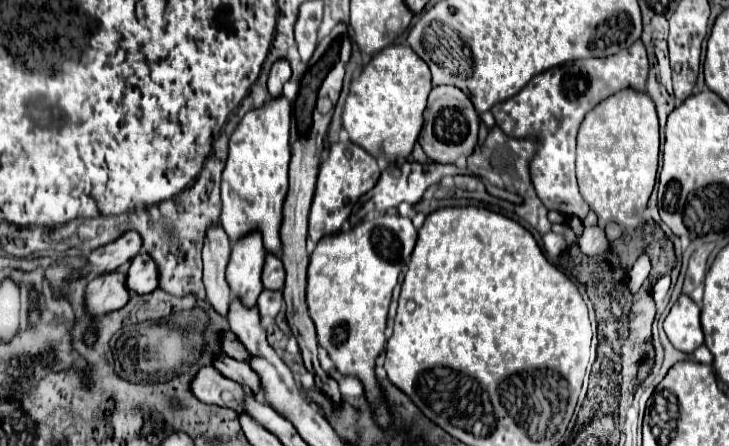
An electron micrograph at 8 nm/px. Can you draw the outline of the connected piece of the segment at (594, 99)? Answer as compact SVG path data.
M638 40L624 52L618 52L608 58L588 58L574 60L562 66L550 68L534 76L522 92L496 104L492 114L496 124L504 134L512 138L536 138L536 156L530 160L530 180L542 204L548 210L558 210L564 216L578 216L580 220L588 214L588 204L578 192L574 156L576 156L576 132L584 116L610 94L634 86L644 90L648 80L648 56L644 44Z

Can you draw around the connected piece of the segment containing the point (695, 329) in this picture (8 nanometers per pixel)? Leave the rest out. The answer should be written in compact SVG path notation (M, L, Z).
M682 294L672 306L670 314L664 320L664 330L672 346L680 352L692 354L698 346L704 344L704 334L700 328L700 308Z

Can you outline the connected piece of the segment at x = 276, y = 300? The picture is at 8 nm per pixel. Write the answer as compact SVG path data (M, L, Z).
M262 290L260 298L258 298L260 318L262 318L264 322L266 322L266 320L268 320L268 322L274 320L276 314L278 314L278 310L280 310L280 306L282 306L282 302L284 302L282 292L264 292L264 290Z

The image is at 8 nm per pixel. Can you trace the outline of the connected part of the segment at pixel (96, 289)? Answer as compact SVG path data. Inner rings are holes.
M120 272L102 274L90 280L84 292L86 314L90 318L98 318L126 306L128 288L124 288L124 282L126 282L126 276Z

